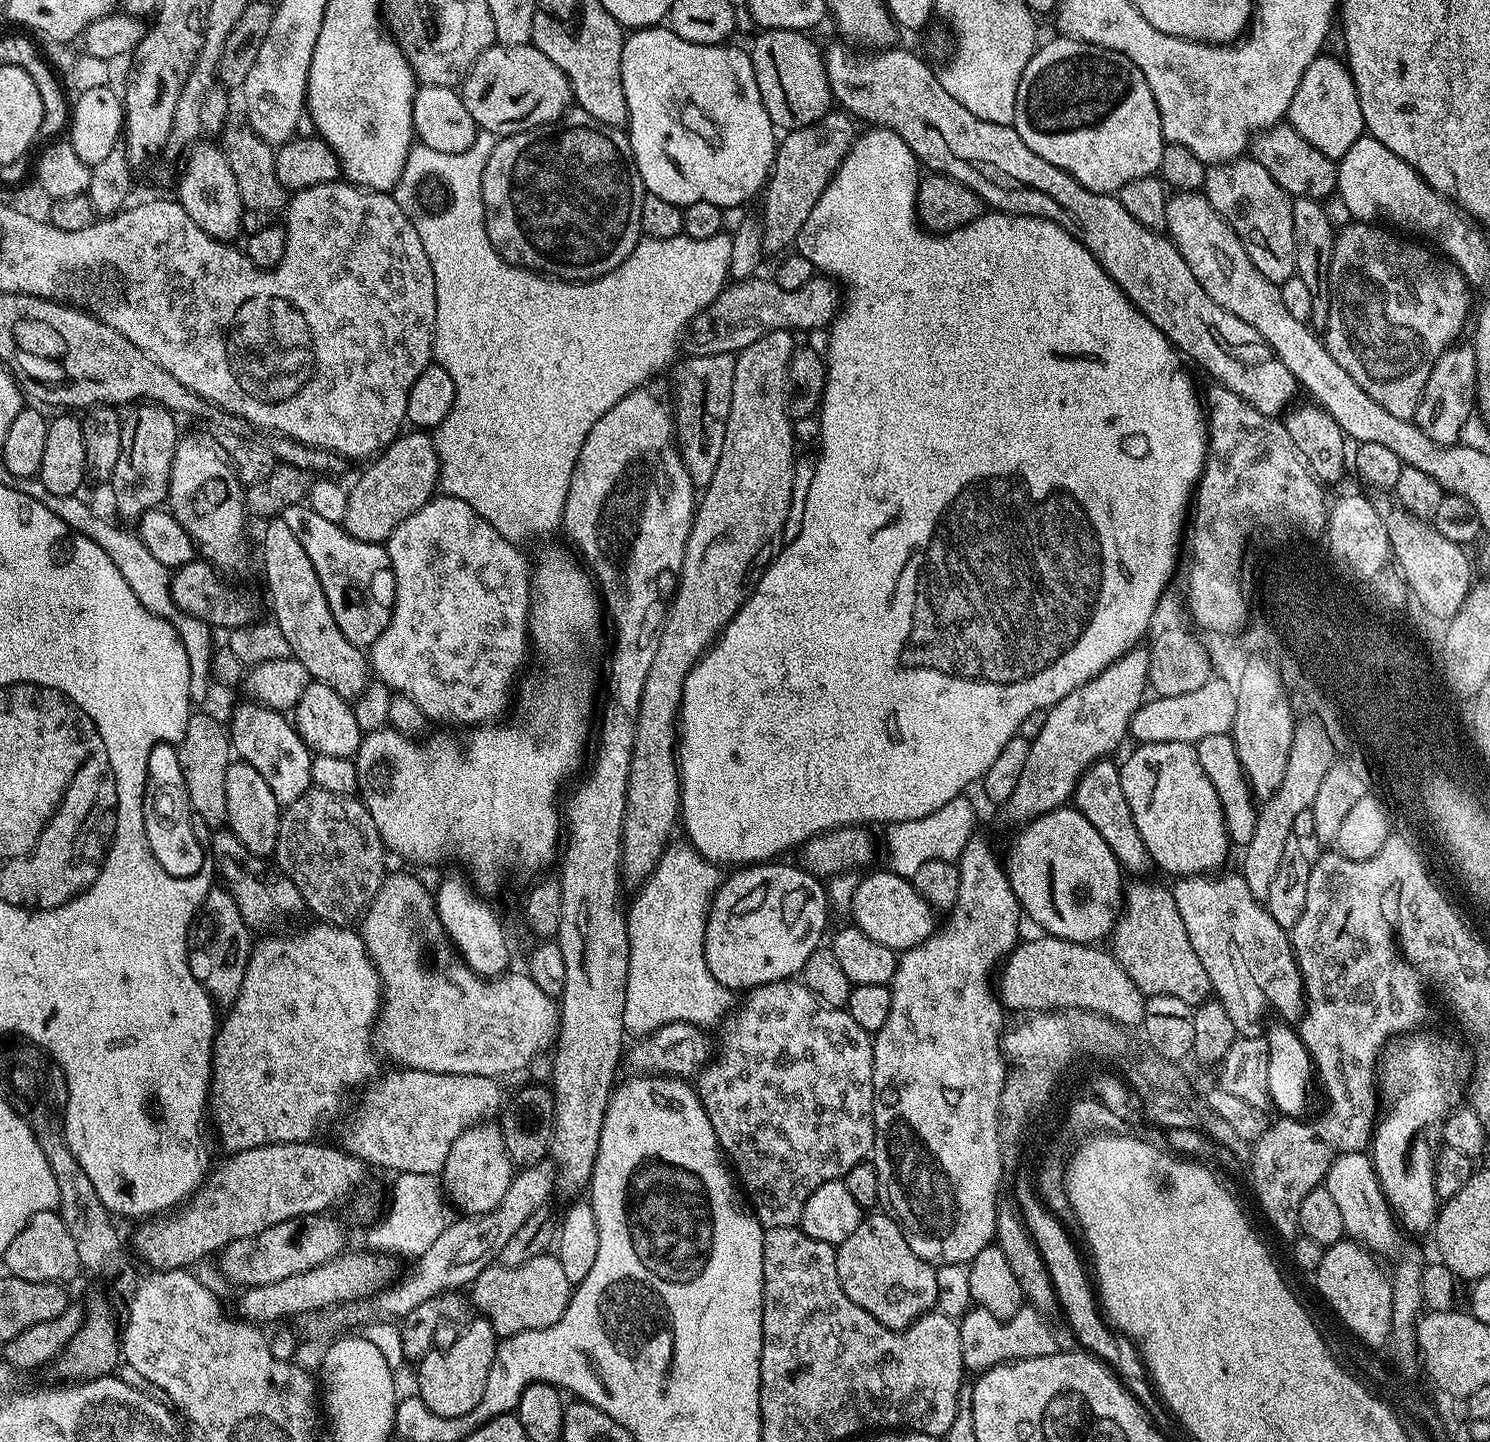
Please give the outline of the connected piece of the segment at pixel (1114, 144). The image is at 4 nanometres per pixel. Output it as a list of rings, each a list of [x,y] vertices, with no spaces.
[[[1055,38],[1049,44],[1041,43],[1030,58],[1016,95],[1016,133],[1038,154],[1054,166],[1069,172],[1082,186],[1095,192],[1119,193],[1126,182],[1159,173],[1162,150],[1166,143],[1162,134],[1162,118],[1150,94],[1150,86],[1122,54],[1099,48],[1081,40]]]

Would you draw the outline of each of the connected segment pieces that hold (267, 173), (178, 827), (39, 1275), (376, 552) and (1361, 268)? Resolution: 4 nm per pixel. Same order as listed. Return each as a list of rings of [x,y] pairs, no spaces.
[[[229,115],[218,137],[219,147],[224,149],[226,162],[230,162],[230,171],[238,182],[238,194],[242,194],[245,209],[250,212],[267,212],[287,209],[290,199],[288,189],[278,182],[276,173],[276,153],[273,145],[266,143],[254,130],[248,119],[243,115]]]
[[[171,741],[156,744],[147,758],[143,820],[151,852],[158,859],[159,865],[172,877],[192,877],[206,866],[206,850],[205,847],[203,850],[192,822],[194,813],[182,777],[179,749]]]
[[[59,1211],[34,1214],[26,1226],[10,1242],[6,1254],[2,1258],[7,1271],[18,1278],[26,1278],[30,1282],[46,1282],[54,1284],[72,1280],[81,1275],[78,1246],[74,1246],[74,1238],[70,1238],[70,1230],[66,1230],[66,1222],[62,1222]]]
[[[307,503],[286,506],[282,518],[286,526],[290,526],[290,531],[298,534],[302,550],[306,550],[310,562],[314,562],[314,574],[318,574],[318,582],[322,582],[322,594],[326,594],[326,602],[330,606],[330,614],[334,614],[334,622],[338,622],[338,630],[346,634],[354,647],[361,650],[371,649],[373,642],[386,630],[396,601],[396,579],[387,547],[354,538],[343,526],[326,522],[326,518],[314,514],[314,510],[309,508]]]
[[[1353,222],[1336,233],[1334,258],[1328,271],[1328,326],[1322,339],[1334,362],[1338,362],[1382,410],[1390,410],[1394,418],[1412,420],[1426,378],[1430,378],[1430,370],[1434,370],[1434,362],[1461,339],[1460,331],[1464,323],[1465,328],[1469,323],[1474,300],[1472,304],[1468,293],[1470,285],[1457,264],[1435,251],[1427,252],[1416,244],[1407,244],[1376,226],[1372,222]]]

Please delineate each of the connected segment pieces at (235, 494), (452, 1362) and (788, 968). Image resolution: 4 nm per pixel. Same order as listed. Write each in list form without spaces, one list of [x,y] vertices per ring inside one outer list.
[[[196,436],[177,439],[166,508],[189,535],[199,555],[217,572],[244,576],[248,572],[248,544],[244,541],[246,488],[231,463],[209,444]]]
[[[487,1318],[474,1320],[449,1348],[444,1348],[441,1352],[428,1352],[419,1361],[416,1377],[420,1387],[420,1401],[439,1416],[458,1418],[474,1410],[474,1406],[478,1406],[478,1398],[482,1398],[482,1390],[486,1390],[486,1378],[490,1375],[490,1362],[496,1353],[498,1337]]]
[[[765,862],[762,864],[753,864],[751,866],[740,866],[735,869],[736,872],[732,877],[725,879],[720,887],[716,889],[716,894],[712,898],[712,903],[708,906],[708,921],[706,922],[706,930],[704,931],[704,949],[706,950],[706,966],[710,966],[710,974],[714,974],[714,978],[718,983],[726,989],[737,990],[736,988],[744,988],[743,990],[751,990],[769,984],[770,982],[778,982],[779,980],[790,980],[799,977],[803,973],[806,962],[810,958],[810,954],[814,954],[814,950],[821,947],[824,936],[824,927],[828,924],[828,912],[830,913],[830,901],[828,898],[828,889],[817,877],[803,867],[795,868],[792,864],[780,864],[784,862]]]

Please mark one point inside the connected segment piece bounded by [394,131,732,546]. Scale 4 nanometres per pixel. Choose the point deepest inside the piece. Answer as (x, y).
(536, 361)

